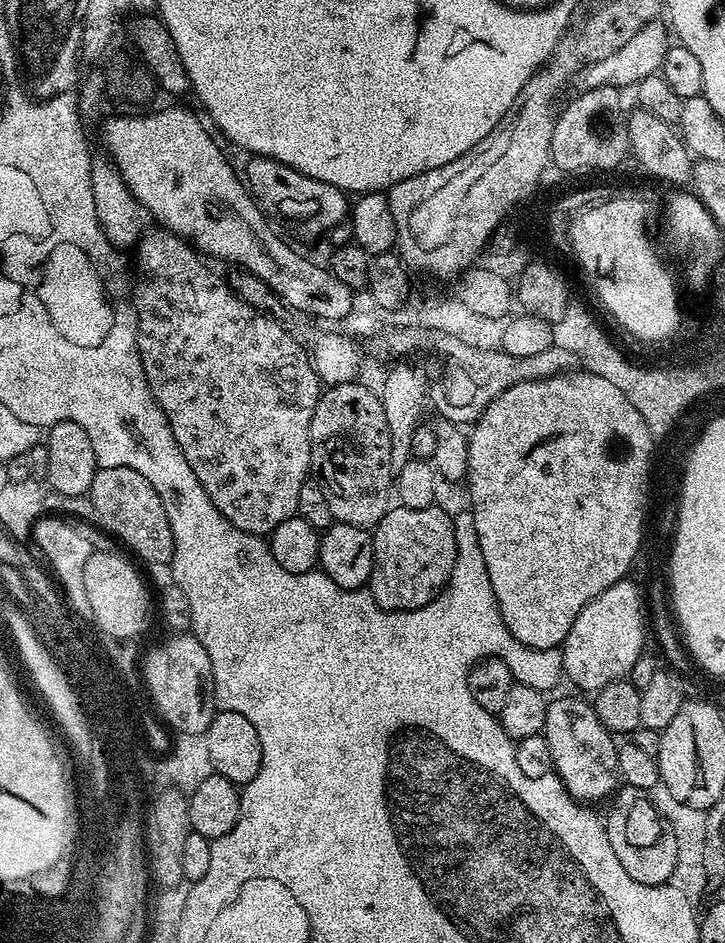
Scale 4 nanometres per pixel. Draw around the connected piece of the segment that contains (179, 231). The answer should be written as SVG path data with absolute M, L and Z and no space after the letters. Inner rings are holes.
M160 108L145 116L112 116L101 126L100 140L130 194L159 227L191 244L197 253L237 264L237 269L257 276L277 298L302 315L345 320L352 309L353 288L334 278L331 268L307 260L276 237L268 225L269 217L248 191L241 173L232 169L216 145L217 137L201 120L188 108Z

